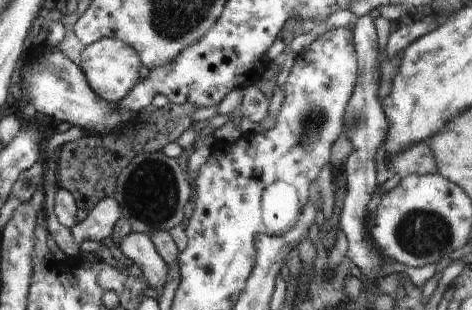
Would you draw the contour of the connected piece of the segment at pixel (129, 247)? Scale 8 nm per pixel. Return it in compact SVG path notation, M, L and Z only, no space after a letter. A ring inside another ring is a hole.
M131 232L116 245L124 254L126 262L135 262L147 278L149 288L163 290L169 274L168 264L157 254L149 236Z

